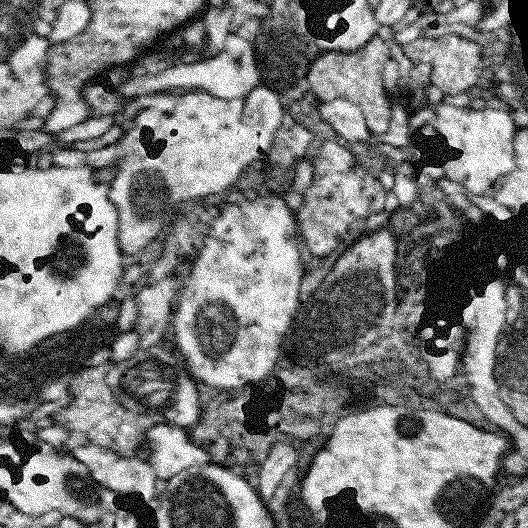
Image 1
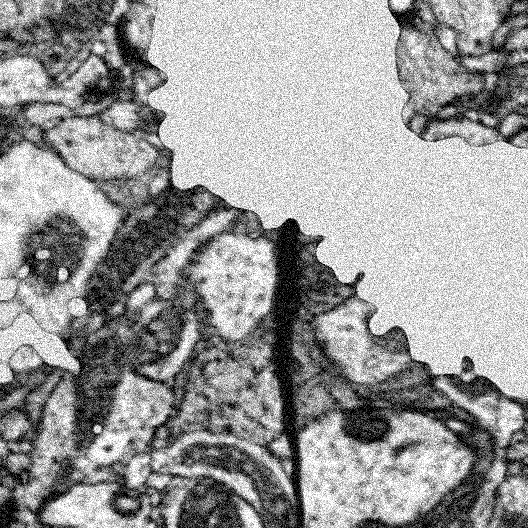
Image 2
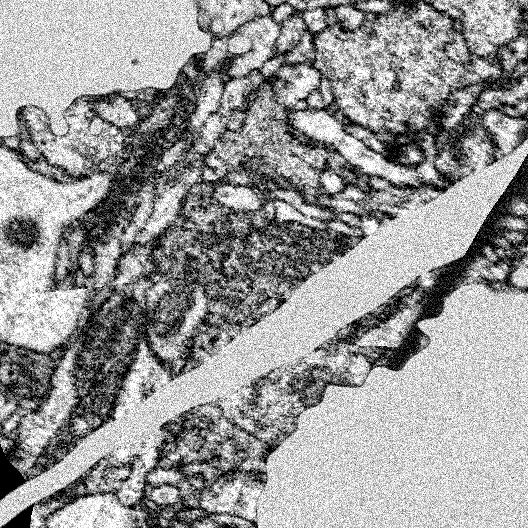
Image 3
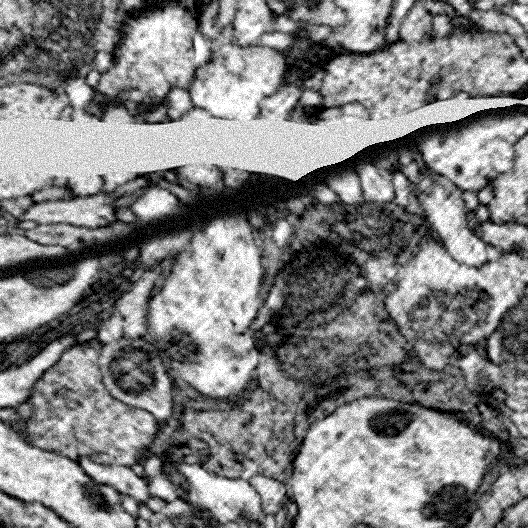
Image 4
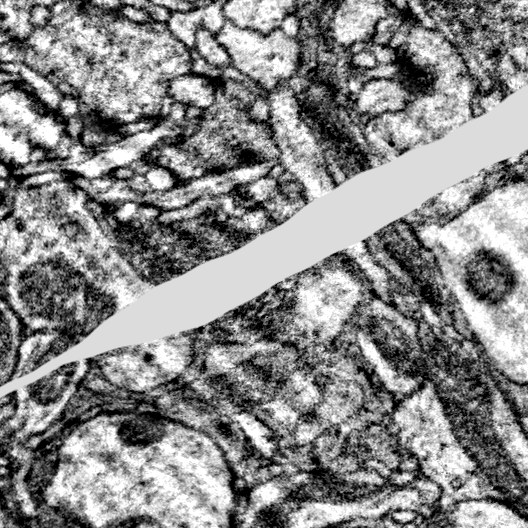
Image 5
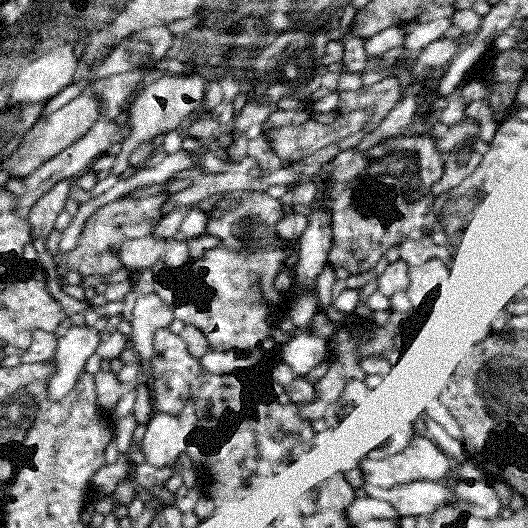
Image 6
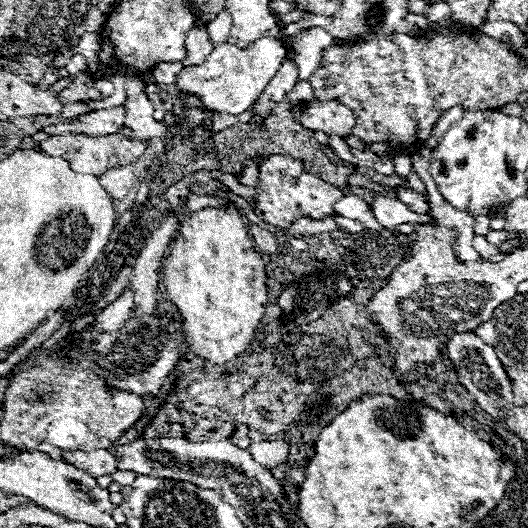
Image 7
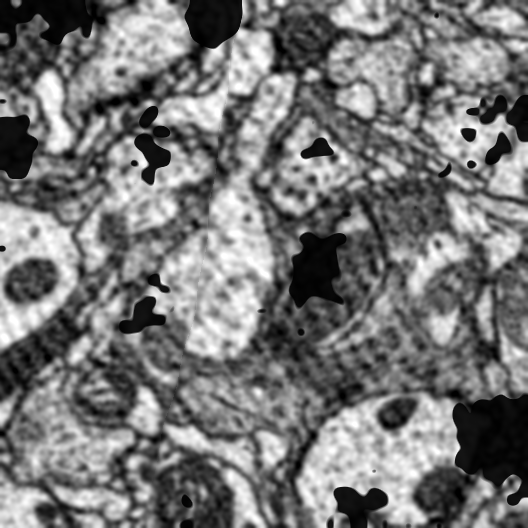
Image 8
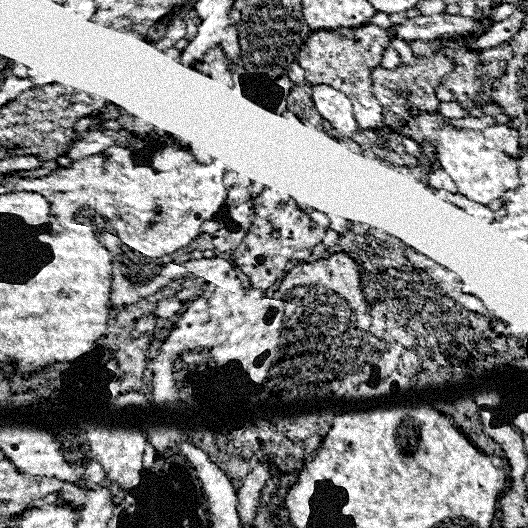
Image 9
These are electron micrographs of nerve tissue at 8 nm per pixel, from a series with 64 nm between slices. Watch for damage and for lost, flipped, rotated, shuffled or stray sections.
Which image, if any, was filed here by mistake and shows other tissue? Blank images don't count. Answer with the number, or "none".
6

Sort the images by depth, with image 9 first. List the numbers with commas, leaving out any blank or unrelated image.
9, 1, 8, 4, 7, 2, 5, 3

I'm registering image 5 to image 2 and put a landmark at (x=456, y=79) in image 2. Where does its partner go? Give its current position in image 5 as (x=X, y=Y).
(x=27, y=53)

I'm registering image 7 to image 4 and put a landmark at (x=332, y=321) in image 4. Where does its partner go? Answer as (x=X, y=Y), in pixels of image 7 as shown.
(x=327, y=318)

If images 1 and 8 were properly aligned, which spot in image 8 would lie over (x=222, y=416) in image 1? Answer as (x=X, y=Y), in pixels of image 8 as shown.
(x=203, y=396)

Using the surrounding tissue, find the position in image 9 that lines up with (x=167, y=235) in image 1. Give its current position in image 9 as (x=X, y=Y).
(x=159, y=294)

